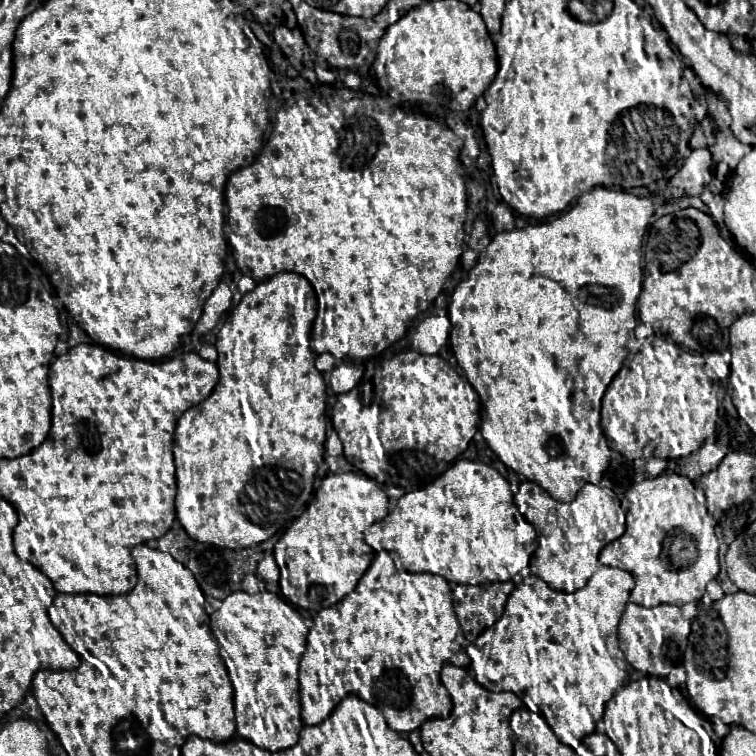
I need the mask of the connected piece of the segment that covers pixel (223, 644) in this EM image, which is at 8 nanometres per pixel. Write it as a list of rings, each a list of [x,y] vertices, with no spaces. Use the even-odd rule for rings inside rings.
[[[236,590],[212,614],[212,632],[220,644],[220,654],[236,694],[239,738],[270,752],[292,748],[298,742],[304,728],[298,696],[298,664],[306,650],[308,631],[301,614],[272,592],[248,594]]]

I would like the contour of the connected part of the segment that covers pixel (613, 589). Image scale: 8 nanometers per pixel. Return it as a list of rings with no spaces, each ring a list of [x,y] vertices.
[[[600,566],[582,590],[569,594],[548,588],[548,584],[536,574],[526,576],[512,590],[500,620],[465,648],[465,653],[471,660],[474,680],[492,692],[514,692],[526,708],[542,714],[550,722],[560,742],[574,746],[594,730],[594,724],[604,714],[604,704],[628,676],[629,666],[624,652],[618,646],[618,622],[626,604],[630,602],[632,586],[632,574],[612,566]]]

